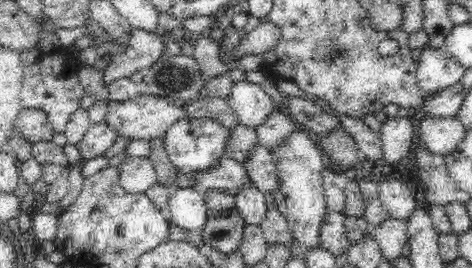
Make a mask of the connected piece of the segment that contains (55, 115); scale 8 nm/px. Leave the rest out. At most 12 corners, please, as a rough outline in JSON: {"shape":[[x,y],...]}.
{"shape":[[41,53],[24,69],[23,109],[62,133],[85,92],[77,62]]}

